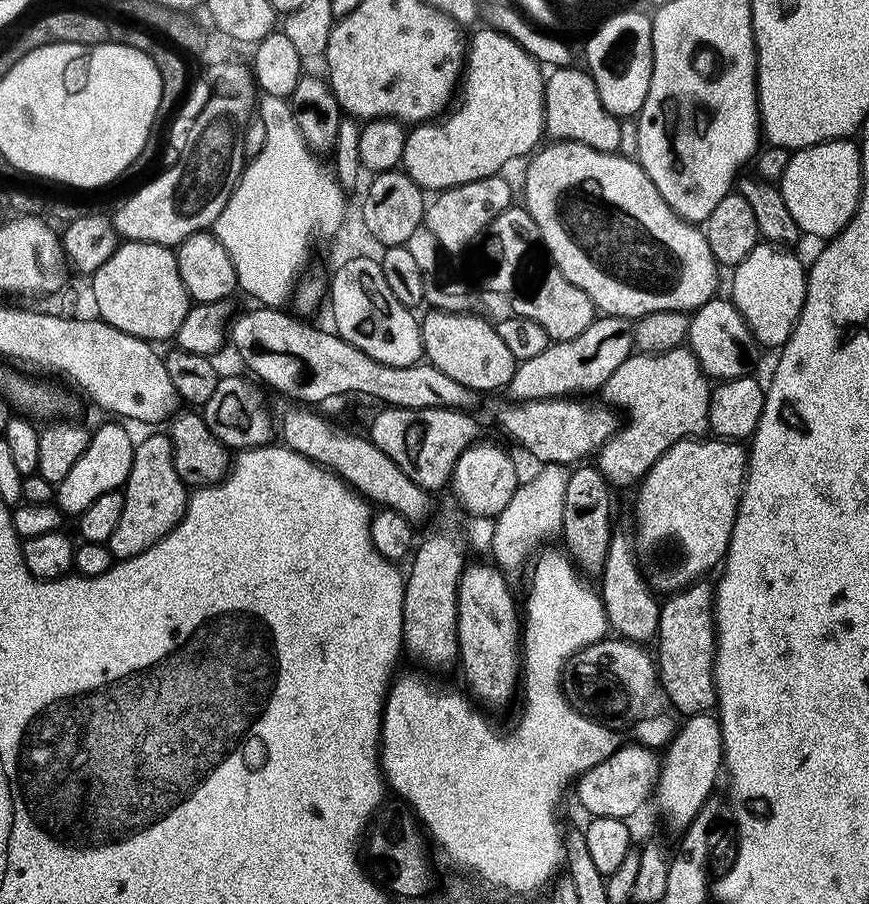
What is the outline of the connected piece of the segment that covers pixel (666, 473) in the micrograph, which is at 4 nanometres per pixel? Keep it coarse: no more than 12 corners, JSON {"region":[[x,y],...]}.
{"region":[[670,446],[639,481],[634,555],[675,594],[728,555],[748,448]]}

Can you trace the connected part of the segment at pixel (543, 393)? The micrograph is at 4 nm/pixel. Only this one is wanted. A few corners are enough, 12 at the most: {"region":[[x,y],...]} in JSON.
{"region":[[597,315],[519,361],[513,401],[599,393],[633,355],[633,321]]}

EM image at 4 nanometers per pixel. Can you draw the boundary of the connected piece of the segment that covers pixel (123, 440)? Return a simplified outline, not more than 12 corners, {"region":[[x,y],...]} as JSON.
{"region":[[120,422],[92,432],[54,488],[65,517],[123,489],[136,444]]}

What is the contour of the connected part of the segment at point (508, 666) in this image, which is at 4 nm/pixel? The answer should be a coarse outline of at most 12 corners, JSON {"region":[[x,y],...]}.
{"region":[[465,563],[456,647],[471,699],[506,707],[522,676],[509,577]]}

